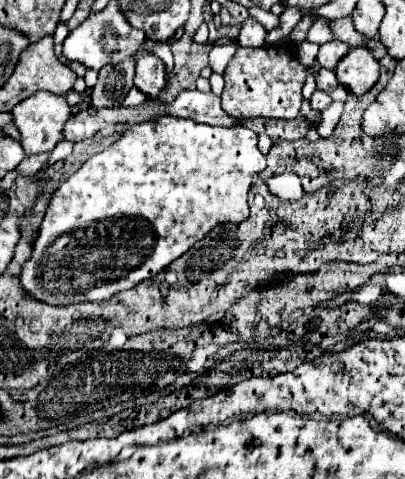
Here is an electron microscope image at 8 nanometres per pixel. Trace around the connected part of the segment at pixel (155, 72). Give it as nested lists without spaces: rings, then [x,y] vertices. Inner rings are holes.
[[[137,53],[137,71],[135,71],[135,87],[141,89],[147,97],[157,97],[167,85],[167,69],[165,63],[151,53]]]

